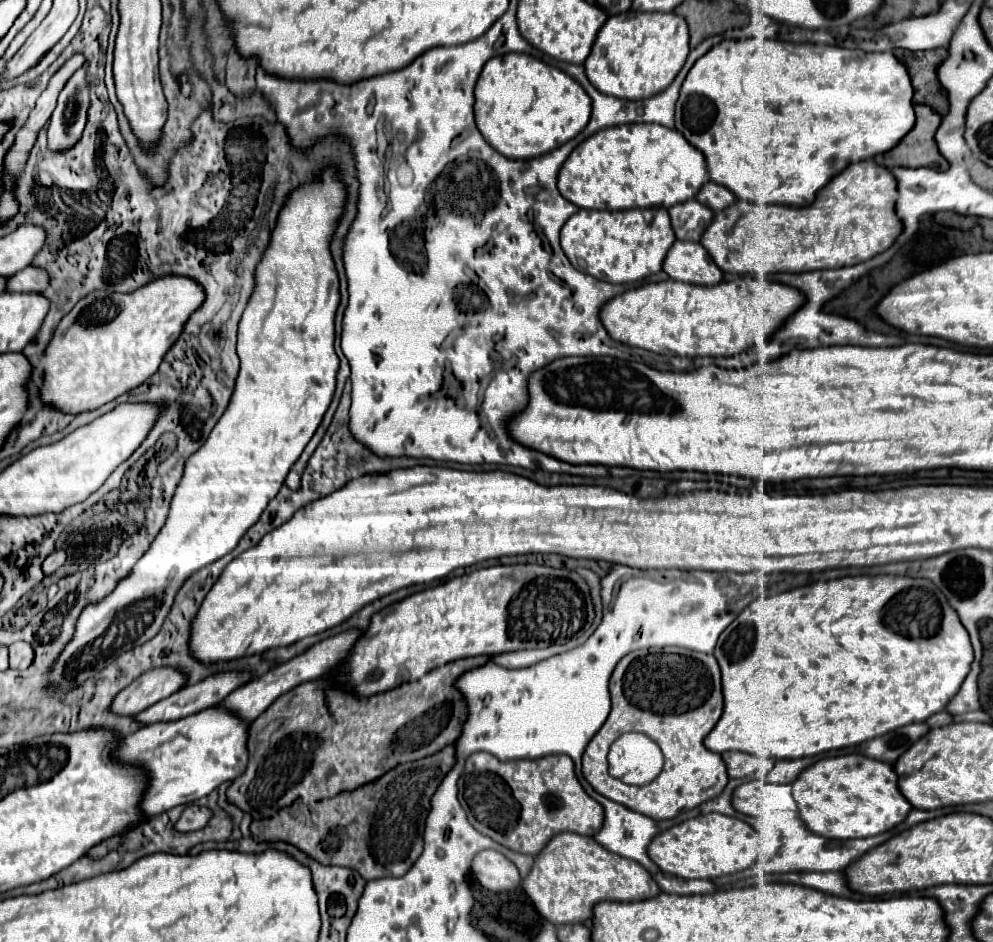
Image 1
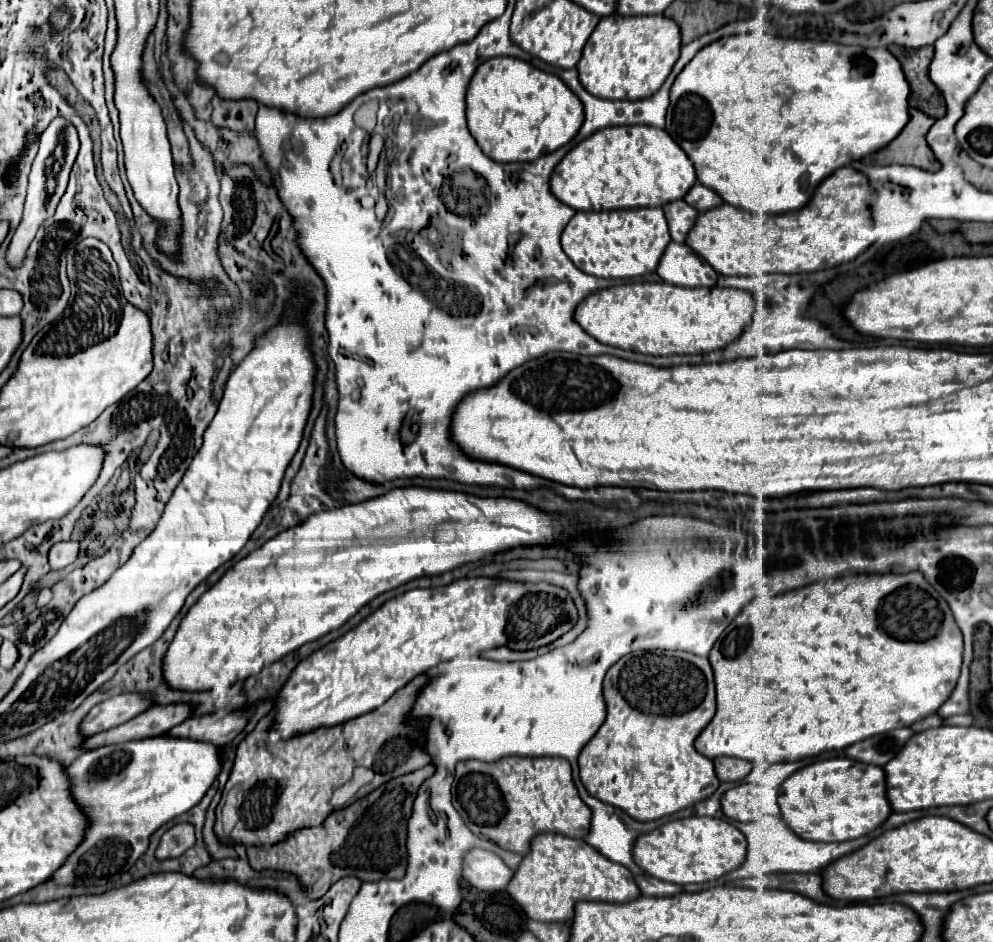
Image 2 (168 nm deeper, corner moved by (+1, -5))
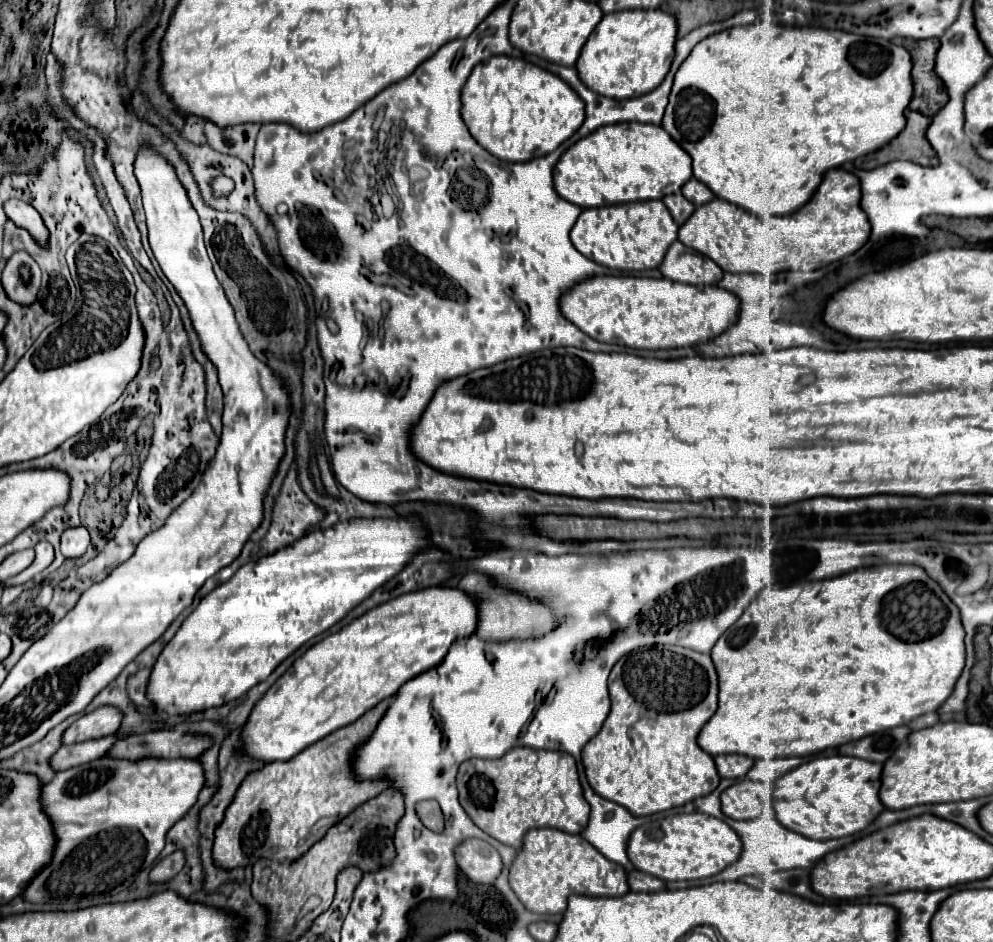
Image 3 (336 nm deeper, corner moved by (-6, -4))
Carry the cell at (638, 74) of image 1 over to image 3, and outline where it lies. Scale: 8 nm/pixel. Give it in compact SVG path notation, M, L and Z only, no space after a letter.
M623 10L605 14L575 64L581 82L607 98L625 100L655 90L675 58L677 22L663 10Z

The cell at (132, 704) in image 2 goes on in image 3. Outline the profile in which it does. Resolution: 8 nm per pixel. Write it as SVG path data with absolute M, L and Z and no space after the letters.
M101 706L85 716L81 716L77 722L65 730L63 744L75 744L85 742L89 738L103 738L109 734L115 734L121 728L123 714L115 706Z

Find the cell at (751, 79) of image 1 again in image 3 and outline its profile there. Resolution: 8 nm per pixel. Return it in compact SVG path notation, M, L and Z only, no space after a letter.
M757 22L751 26L735 26L731 30L713 34L701 40L689 58L681 64L675 74L673 90L669 96L669 104L663 118L663 128L671 134L671 138L693 158L693 176L701 180L713 194L721 200L737 204L751 214L757 216L783 216L795 212L803 204L807 204L813 192L819 188L823 174L829 168L837 168L849 160L855 160L875 148L891 142L907 124L905 108L909 106L913 96L911 82L911 56L905 48L895 46L889 40L863 38L857 34L841 32L841 30L825 30L825 28L785 28L779 24Z

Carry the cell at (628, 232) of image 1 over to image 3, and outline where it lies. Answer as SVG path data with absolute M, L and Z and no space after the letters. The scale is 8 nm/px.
M647 200L583 210L571 230L571 242L583 256L605 268L641 272L663 262L667 248L677 240L677 232L679 226L669 216L665 204L661 200Z

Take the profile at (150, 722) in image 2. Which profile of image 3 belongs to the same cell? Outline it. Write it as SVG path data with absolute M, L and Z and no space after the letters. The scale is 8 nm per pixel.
M111 734L105 738L97 738L97 740L85 740L85 742L61 746L53 754L51 766L53 766L53 770L59 772L65 768L73 768L77 764L85 764L89 760L95 760L97 756L105 756L119 738L121 738L121 734Z

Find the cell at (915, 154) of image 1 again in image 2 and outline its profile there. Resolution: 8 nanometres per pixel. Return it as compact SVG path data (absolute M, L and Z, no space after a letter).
M912 107L908 113L910 113L908 125L902 129L902 133L890 145L876 151L872 155L872 161L876 165L902 163L902 165L922 167L926 171L938 171L940 163L926 143L926 133L928 133L930 125L934 123L934 119Z

